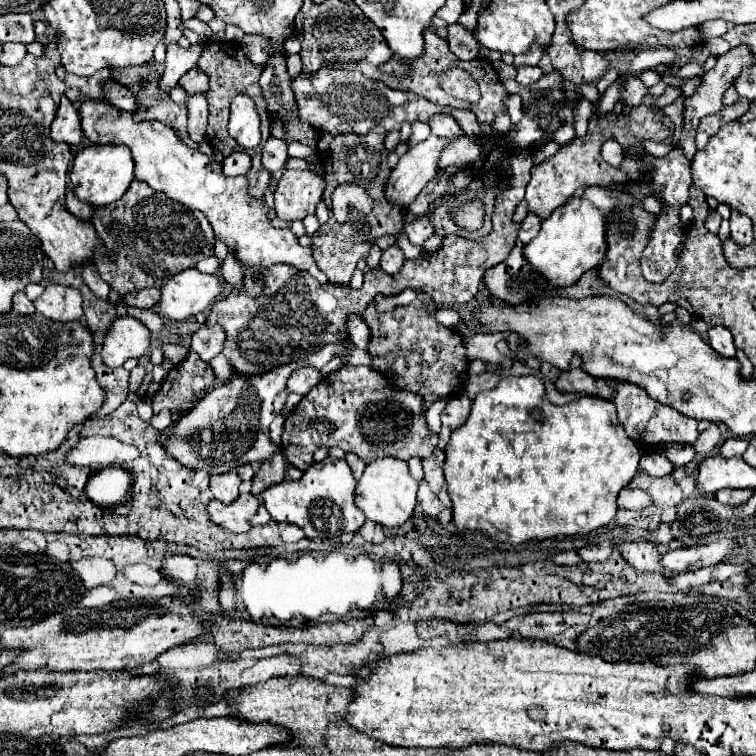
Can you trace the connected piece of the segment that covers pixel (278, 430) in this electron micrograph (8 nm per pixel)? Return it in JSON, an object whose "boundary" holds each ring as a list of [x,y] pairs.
{"boundary":[[[277,415],[277,417],[270,425],[270,436],[272,442],[275,445],[280,445],[281,443],[281,435],[284,429],[284,422],[285,420],[280,415]]]}

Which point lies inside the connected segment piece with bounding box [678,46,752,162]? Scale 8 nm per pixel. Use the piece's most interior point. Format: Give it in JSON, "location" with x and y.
{"location":[707,99]}

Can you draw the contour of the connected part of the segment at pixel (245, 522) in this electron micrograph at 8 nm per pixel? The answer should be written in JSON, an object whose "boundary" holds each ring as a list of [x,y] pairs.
{"boundary":[[[250,492],[240,494],[232,504],[222,504],[218,500],[212,500],[208,506],[210,520],[214,520],[218,526],[228,528],[232,532],[248,532],[250,520],[258,512],[260,500],[252,496]]]}

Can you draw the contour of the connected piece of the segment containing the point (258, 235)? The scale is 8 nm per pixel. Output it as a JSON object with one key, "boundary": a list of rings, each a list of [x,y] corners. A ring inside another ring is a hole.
{"boundary":[[[104,100],[82,102],[78,114],[82,120],[82,132],[92,144],[126,144],[132,150],[136,180],[150,184],[156,192],[164,192],[170,200],[200,210],[212,224],[216,236],[222,238],[230,250],[236,250],[242,266],[270,268],[274,264],[290,264],[298,270],[310,272],[320,284],[328,282],[326,274],[318,270],[310,246],[302,248],[290,228],[272,228],[264,200],[256,200],[248,194],[246,176],[226,178],[220,162],[208,158],[196,148],[188,148],[166,124],[150,120],[136,122],[132,112],[120,110]]]}

